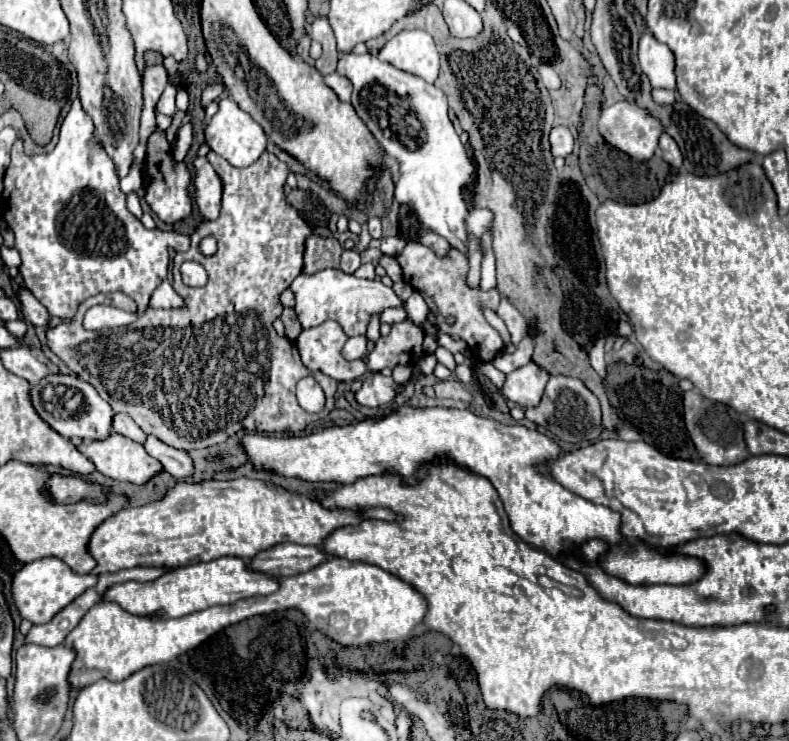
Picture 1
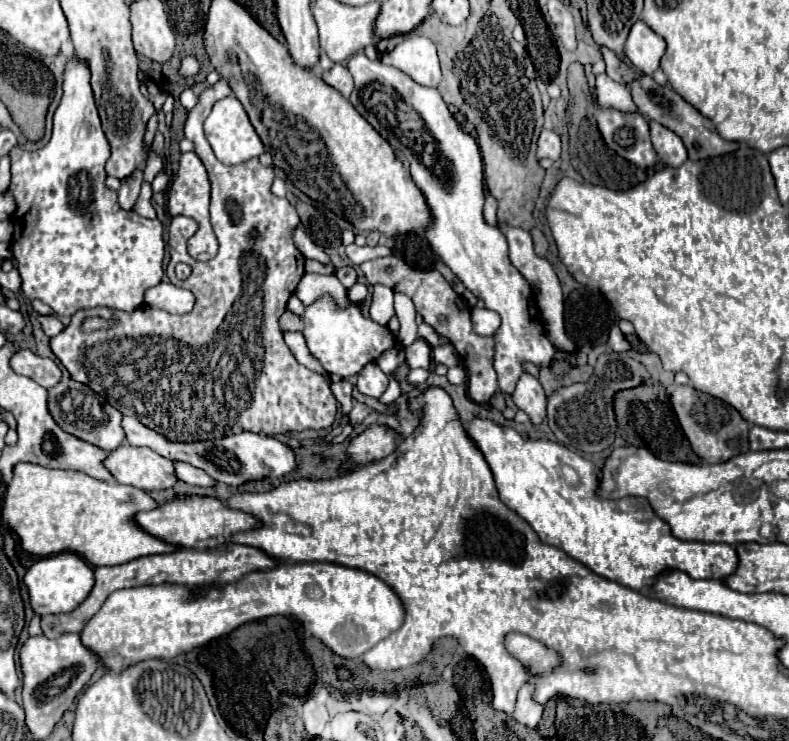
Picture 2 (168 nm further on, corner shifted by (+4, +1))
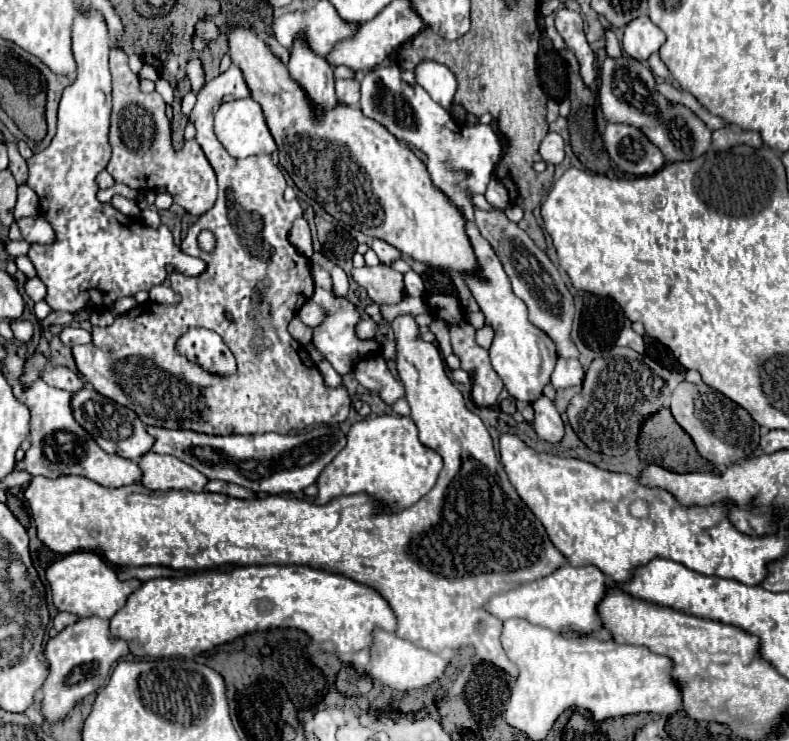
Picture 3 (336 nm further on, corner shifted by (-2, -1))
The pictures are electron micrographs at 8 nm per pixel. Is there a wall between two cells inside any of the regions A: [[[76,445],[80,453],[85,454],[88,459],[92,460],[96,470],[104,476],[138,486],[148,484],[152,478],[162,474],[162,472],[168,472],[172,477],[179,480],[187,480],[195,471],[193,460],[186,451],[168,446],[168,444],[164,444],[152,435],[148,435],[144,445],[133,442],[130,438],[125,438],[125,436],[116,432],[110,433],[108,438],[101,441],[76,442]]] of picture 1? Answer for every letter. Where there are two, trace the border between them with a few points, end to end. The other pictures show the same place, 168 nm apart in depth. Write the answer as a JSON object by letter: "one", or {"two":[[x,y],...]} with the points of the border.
{"A":{"two":[[143,445],[159,461],[165,471]]}}

